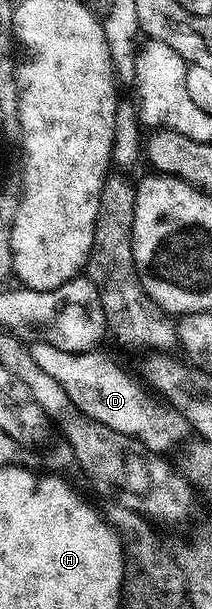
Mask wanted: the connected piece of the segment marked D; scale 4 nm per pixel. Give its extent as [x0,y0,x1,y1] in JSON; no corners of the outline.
[31,342,191,454]

